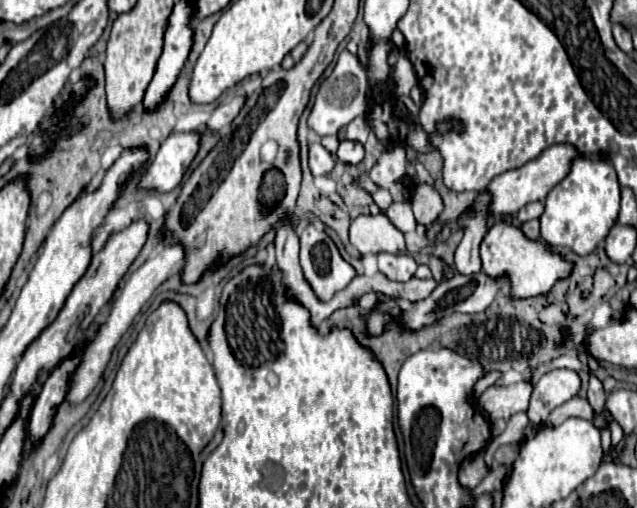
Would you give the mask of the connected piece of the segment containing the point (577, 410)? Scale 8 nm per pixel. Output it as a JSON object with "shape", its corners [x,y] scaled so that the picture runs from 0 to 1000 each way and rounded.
{"shape":[[[901,781],[895,789],[889,789],[885,797],[873,801],[863,821],[860,821],[860,837],[879,837],[882,829],[889,829],[892,821],[914,821],[914,825],[936,825],[939,813],[929,805],[929,797],[914,785],[914,781]]]}

